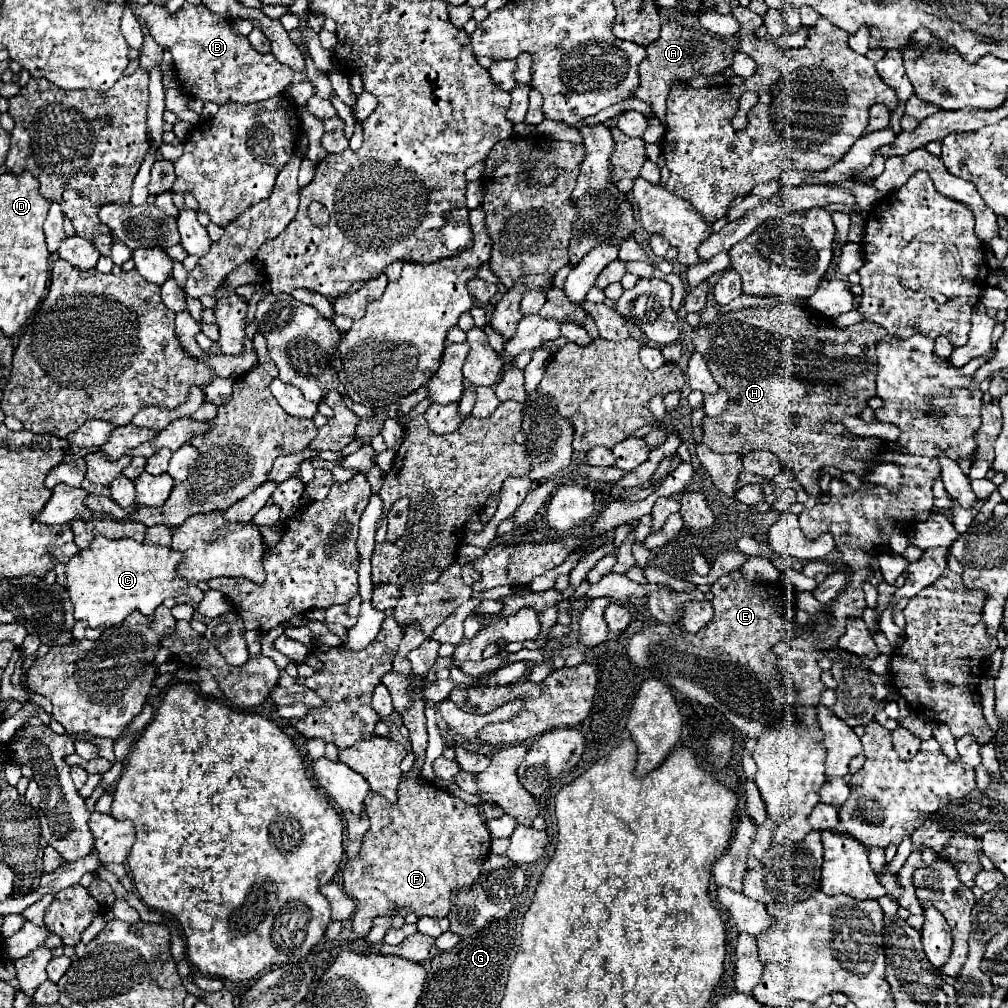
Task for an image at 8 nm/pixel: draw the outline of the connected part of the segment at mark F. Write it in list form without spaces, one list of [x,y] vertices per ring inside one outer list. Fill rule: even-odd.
[[[405,776],[405,778],[401,780],[401,784],[399,784],[399,796],[401,796],[401,798],[399,798],[395,804],[387,802],[387,800],[385,800],[383,796],[379,796],[377,792],[369,792],[369,794],[365,796],[365,812],[367,812],[371,824],[369,824],[369,830],[365,832],[363,840],[361,840],[361,850],[359,850],[359,854],[357,854],[353,860],[347,860],[347,862],[343,864],[343,890],[345,890],[347,896],[351,896],[351,898],[355,900],[355,904],[357,904],[355,914],[353,914],[353,930],[355,930],[359,936],[363,936],[363,938],[369,934],[371,924],[373,924],[373,918],[377,918],[377,916],[391,916],[391,914],[407,916],[407,914],[411,912],[411,914],[417,914],[417,916],[445,918],[445,916],[449,914],[449,906],[451,906],[451,904],[449,904],[451,892],[453,892],[457,886],[461,888],[461,886],[473,884],[473,882],[477,880],[477,876],[479,876],[479,872],[481,872],[481,866],[483,866],[483,862],[487,860],[489,850],[491,850],[491,834],[489,834],[485,822],[481,820],[481,816],[477,814],[477,808],[475,808],[473,804],[463,802],[461,798],[457,798],[457,796],[441,790],[437,784],[433,784],[433,782],[425,780],[425,778],[409,778],[409,776]]]

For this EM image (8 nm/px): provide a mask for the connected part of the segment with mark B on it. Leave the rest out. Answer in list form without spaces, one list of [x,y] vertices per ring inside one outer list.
[[[185,2],[175,14],[159,10],[157,24],[161,32],[153,40],[171,52],[177,78],[191,98],[215,102],[219,106],[227,102],[253,104],[281,94],[293,80],[289,66],[275,60],[273,54],[253,50],[247,36],[241,36],[231,20],[215,16],[205,6]]]

